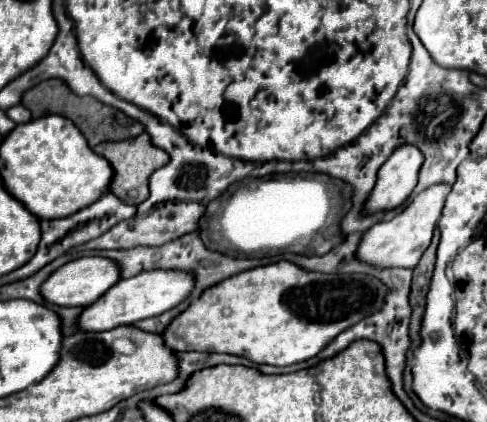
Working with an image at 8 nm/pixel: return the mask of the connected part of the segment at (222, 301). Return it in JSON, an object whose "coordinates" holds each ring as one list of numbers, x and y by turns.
{"coordinates":[[280,260,276,264,234,274,224,278,220,284,210,286,164,328,162,338,166,348,172,348,174,352,224,352,244,356,254,364,288,366,316,356,320,348,324,348,324,344,328,344,328,340,338,336,344,328,356,324,356,320,368,314,378,312,380,304,384,304,384,296,384,284,372,276,304,272,296,264]]}

